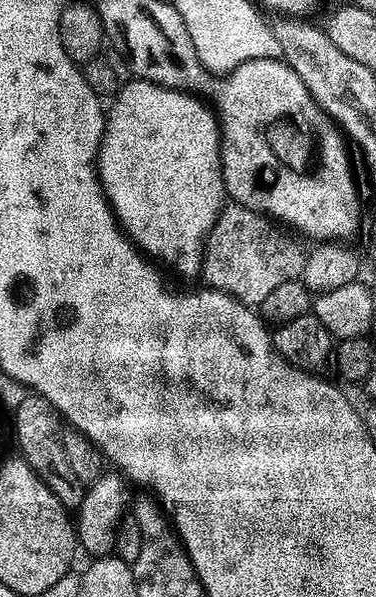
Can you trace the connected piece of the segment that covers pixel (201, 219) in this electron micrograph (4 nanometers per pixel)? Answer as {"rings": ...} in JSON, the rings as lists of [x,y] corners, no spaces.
{"rings":[[[126,80],[119,86],[106,113],[106,134],[98,159],[100,181],[125,232],[149,255],[173,261],[186,273],[199,274],[204,239],[226,204],[224,170],[220,167],[221,122],[192,91],[167,89],[152,81]]]}

